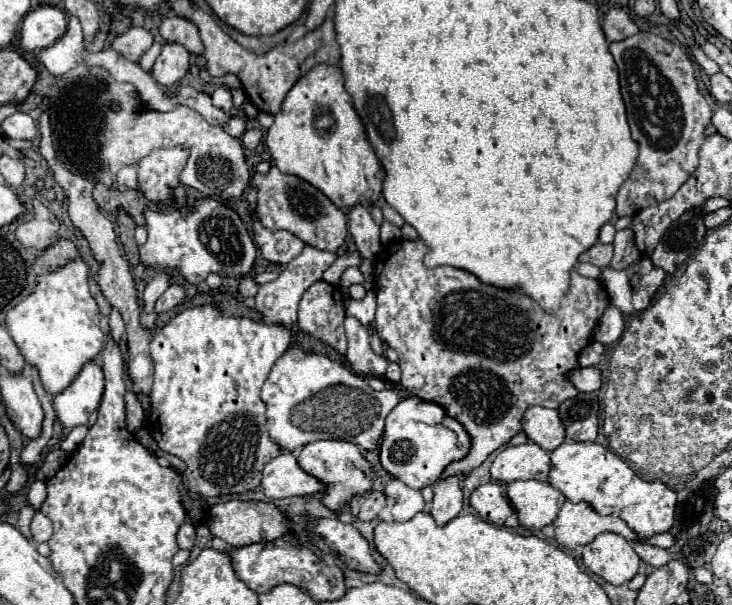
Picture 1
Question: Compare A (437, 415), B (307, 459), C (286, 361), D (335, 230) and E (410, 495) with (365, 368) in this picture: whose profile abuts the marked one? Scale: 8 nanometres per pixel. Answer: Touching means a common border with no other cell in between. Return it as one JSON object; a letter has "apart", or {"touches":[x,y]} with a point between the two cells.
{"A":"apart","B":"apart","C":{"touches":[354,371]},"D":"apart","E":"apart"}

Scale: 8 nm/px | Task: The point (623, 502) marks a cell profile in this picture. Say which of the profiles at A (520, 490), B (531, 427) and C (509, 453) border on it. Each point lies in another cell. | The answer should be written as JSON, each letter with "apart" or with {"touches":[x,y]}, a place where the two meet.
{"A":{"touches":[557,489]},"B":{"touches":[558,445]},"C":{"touches":[549,466]}}

